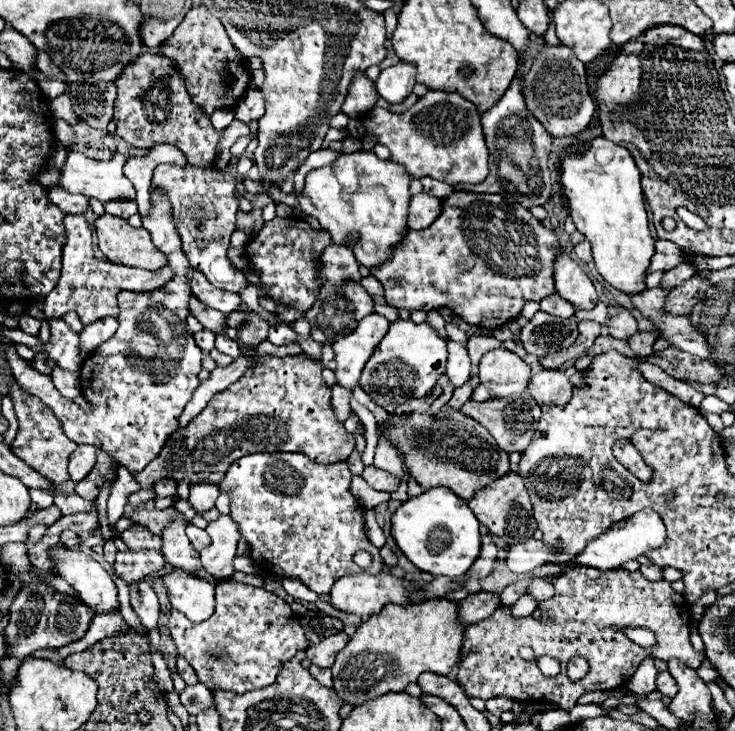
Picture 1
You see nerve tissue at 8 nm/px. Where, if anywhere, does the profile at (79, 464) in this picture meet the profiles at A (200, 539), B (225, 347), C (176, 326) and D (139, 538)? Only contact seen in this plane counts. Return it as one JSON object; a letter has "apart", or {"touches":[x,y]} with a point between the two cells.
{"A":"apart","B":"apart","C":{"touches":[89,444]},"D":"apart"}

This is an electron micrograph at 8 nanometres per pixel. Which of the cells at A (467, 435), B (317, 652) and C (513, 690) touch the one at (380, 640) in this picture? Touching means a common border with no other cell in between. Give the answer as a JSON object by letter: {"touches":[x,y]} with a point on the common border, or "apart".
{"A":"apart","B":{"touches":[339,651]},"C":{"touches":[461,648]}}

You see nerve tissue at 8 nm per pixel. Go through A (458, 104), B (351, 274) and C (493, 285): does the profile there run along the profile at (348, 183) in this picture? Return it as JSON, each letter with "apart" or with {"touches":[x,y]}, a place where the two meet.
{"A":{"touches":[401,165]},"B":{"touches":[348,248]},"C":{"touches":[392,252]}}

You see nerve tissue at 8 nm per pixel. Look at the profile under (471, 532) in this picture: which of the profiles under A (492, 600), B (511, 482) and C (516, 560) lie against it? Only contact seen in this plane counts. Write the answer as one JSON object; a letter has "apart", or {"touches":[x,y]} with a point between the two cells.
{"A":"apart","B":{"touches":[473,513]},"C":"apart"}

